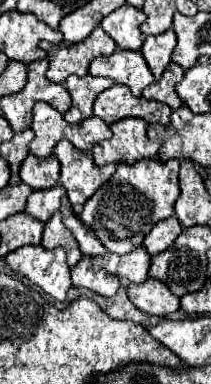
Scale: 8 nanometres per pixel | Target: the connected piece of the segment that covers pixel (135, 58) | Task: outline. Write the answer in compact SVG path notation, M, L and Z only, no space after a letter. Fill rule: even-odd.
M115 50L111 56L97 56L89 66L89 74L107 76L119 84L133 88L135 96L141 96L143 88L153 82L153 74L145 64L139 50Z

